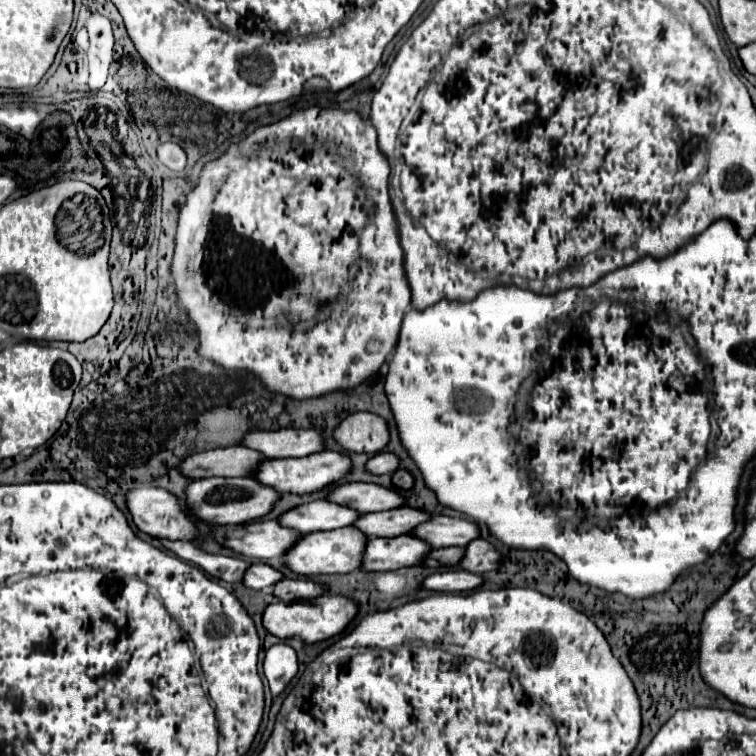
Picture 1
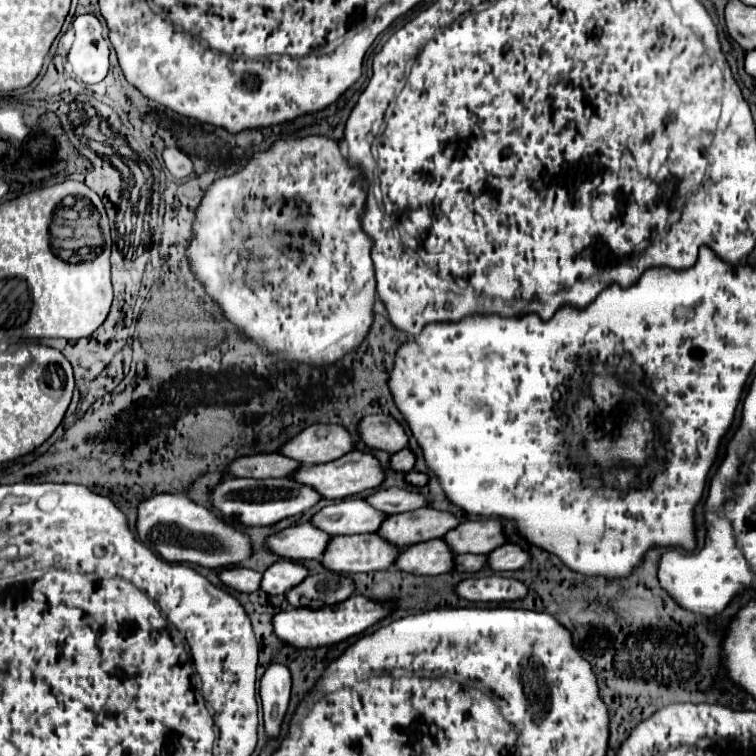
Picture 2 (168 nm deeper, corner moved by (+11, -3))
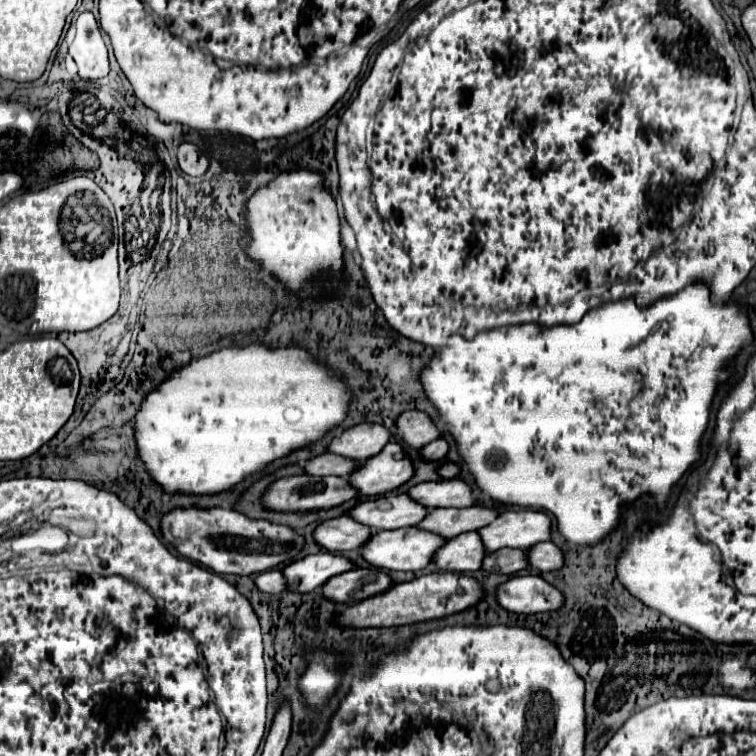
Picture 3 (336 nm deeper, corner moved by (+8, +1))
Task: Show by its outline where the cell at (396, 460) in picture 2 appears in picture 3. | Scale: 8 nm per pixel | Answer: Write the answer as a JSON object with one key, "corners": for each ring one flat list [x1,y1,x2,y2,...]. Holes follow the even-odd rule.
{"corners":[[445,439,433,441,433,443,429,443,429,445,425,445,425,447,421,449,421,455,423,455,425,459,429,459,429,461,439,461,439,459,447,457,447,453,449,453,449,443,447,443]]}

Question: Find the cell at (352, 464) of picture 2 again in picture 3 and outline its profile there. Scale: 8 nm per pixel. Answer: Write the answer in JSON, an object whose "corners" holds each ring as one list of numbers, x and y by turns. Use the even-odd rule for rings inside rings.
{"corners":[[389,443,383,453,363,461,359,473,349,477,351,485,359,489,361,495,385,495,403,483,407,483,415,475,415,467,409,455,403,451,399,443]]}

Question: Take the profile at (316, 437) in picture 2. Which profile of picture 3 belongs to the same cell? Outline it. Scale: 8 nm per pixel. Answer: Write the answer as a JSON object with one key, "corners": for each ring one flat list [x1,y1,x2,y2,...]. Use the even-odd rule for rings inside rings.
{"corners":[[361,423,357,427,343,431,343,435,339,435,337,439,333,439,329,445,329,451,365,461,375,453,381,453,381,449,391,439,393,439,393,433,387,427,375,425,375,423]]}

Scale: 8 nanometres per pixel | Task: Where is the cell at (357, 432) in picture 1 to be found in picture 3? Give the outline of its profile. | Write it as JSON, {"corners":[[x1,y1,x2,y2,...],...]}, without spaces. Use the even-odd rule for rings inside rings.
{"corners":[[407,411,397,419,397,433,405,439,409,447,421,449,421,445,427,445,441,437,439,427,433,423,433,419,423,411]]}

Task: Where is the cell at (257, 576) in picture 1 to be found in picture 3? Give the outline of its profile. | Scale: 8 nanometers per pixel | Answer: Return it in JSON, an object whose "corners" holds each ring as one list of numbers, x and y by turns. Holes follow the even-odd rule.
{"corners":[[317,553,287,565,283,569,283,575,287,579,289,591,311,593,323,587,329,581,329,577,335,577,351,569,357,569,357,565,349,557,333,553]]}

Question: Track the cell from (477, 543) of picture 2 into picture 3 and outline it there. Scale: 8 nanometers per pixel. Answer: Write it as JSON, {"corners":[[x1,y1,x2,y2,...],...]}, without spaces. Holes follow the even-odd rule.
{"corners":[[529,509,505,511,493,523,479,529,479,535,489,551,503,547,529,549,551,539,551,519,547,513,533,513]]}

